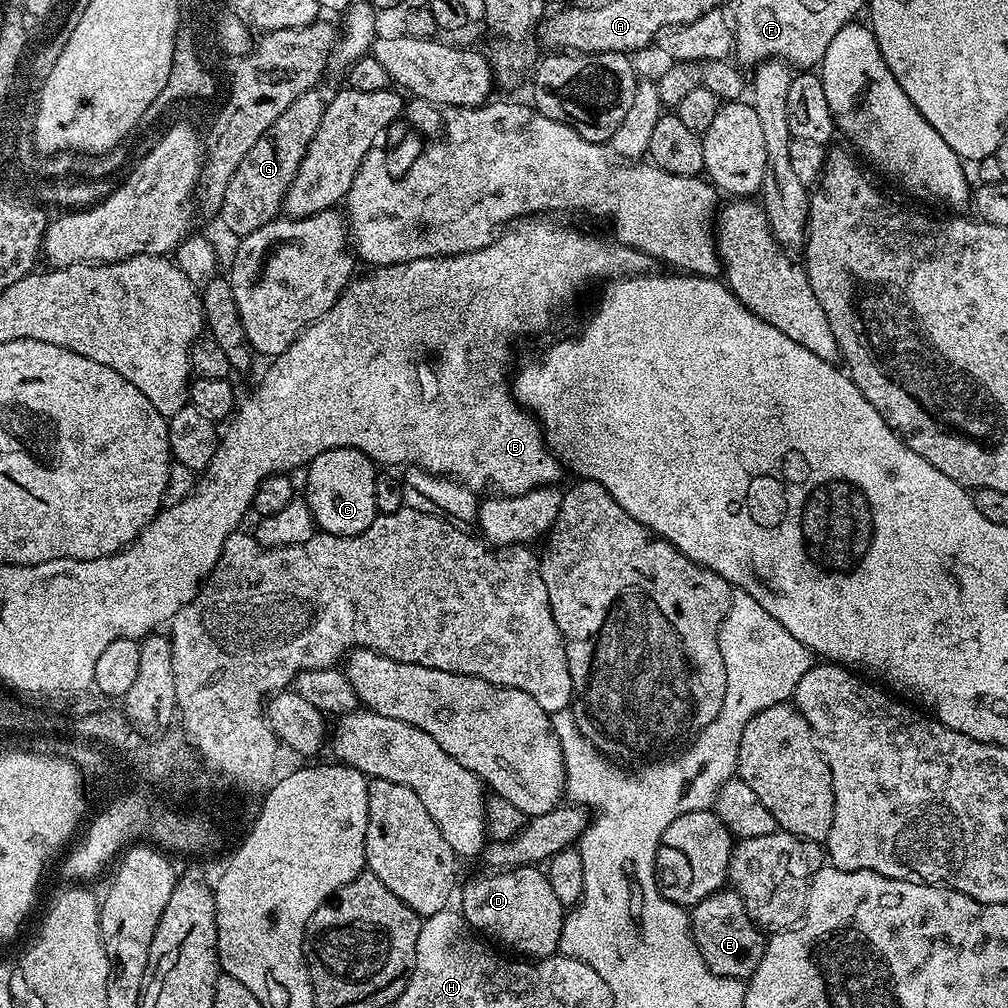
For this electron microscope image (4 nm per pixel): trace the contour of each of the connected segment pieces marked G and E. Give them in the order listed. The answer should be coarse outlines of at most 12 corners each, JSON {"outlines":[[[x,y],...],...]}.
{"outlines":[[[294,98],[230,178],[233,237],[281,215],[326,100]],[[735,890],[691,905],[711,972],[747,981],[766,936]]]}

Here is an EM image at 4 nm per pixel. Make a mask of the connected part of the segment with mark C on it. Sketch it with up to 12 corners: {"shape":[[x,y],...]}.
{"shape":[[331,448],[309,462],[302,499],[320,532],[376,521],[373,460]]}

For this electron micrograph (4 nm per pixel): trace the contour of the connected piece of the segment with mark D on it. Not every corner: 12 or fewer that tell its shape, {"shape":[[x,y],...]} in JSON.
{"shape":[[525,866],[474,877],[468,925],[517,957],[557,955],[566,908]]}

